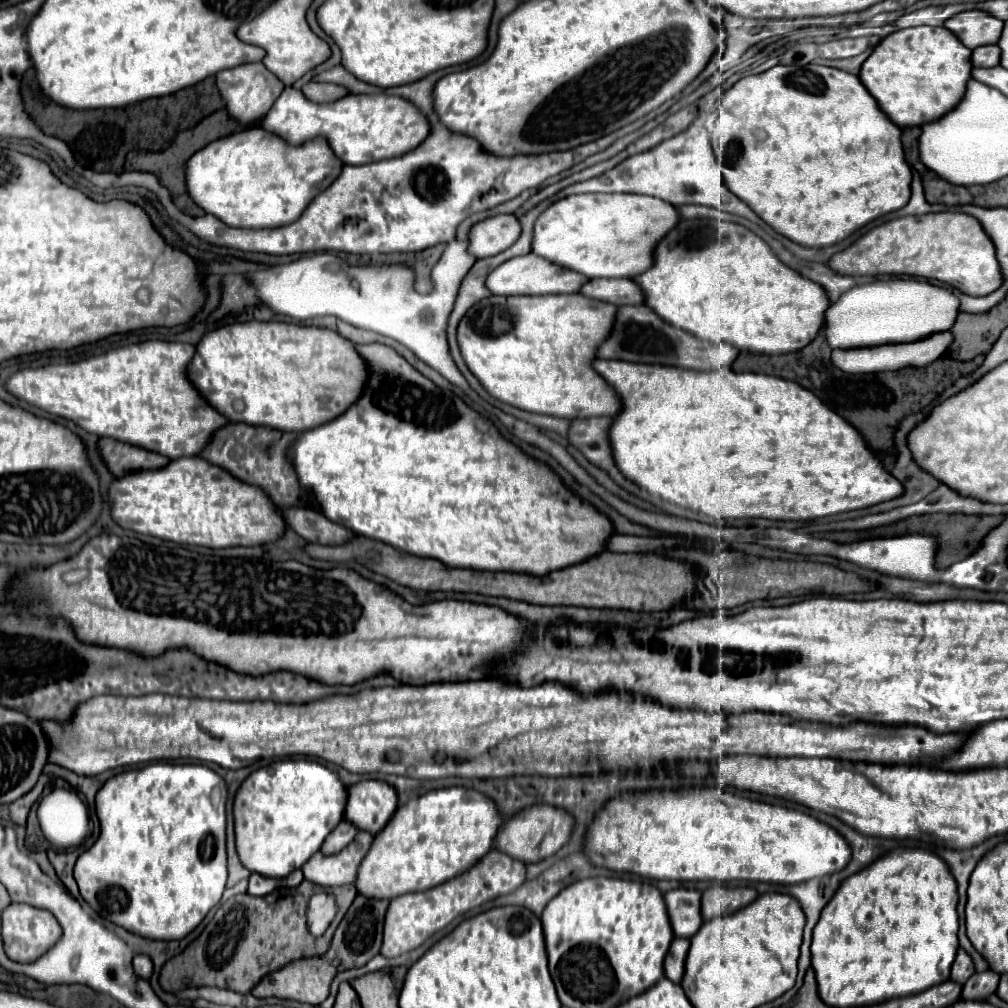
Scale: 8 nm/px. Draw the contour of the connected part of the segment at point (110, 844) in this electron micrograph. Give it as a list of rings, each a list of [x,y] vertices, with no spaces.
[[[156,762],[156,764],[148,764],[144,768],[126,770],[122,774],[112,776],[96,794],[96,814],[98,814],[98,820],[100,820],[100,836],[94,842],[92,848],[88,848],[86,852],[80,854],[80,858],[76,862],[76,868],[74,868],[74,878],[80,884],[82,898],[102,918],[106,918],[106,920],[122,926],[124,930],[128,930],[132,934],[138,934],[142,938],[182,940],[184,936],[188,936],[204,920],[204,916],[210,912],[210,908],[214,908],[220,902],[222,892],[226,888],[226,878],[228,878],[228,864],[226,864],[226,800],[228,800],[226,782],[214,770],[210,770],[202,764],[164,764],[164,762]]]

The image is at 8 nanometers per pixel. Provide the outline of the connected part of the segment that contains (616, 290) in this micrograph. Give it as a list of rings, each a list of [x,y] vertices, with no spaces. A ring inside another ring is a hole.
[[[596,278],[588,280],[582,288],[580,294],[586,298],[610,302],[614,306],[626,306],[626,304],[642,304],[642,294],[640,288],[636,286],[634,280],[608,280],[608,278]]]

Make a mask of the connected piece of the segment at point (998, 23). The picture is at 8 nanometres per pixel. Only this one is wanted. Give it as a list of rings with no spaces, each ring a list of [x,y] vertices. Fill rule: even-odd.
[[[966,10],[950,20],[946,20],[946,28],[958,36],[962,44],[966,44],[970,50],[986,44],[996,44],[1002,34],[1002,20],[994,18],[988,12],[982,10]]]

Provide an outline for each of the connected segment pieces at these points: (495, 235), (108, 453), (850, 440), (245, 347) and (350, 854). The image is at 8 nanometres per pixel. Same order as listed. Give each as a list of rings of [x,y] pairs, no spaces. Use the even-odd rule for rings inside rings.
[[[498,214],[486,218],[468,232],[468,254],[478,258],[496,256],[498,252],[510,248],[520,236],[518,218],[512,214]]]
[[[112,437],[100,438],[98,450],[100,450],[100,456],[102,456],[106,468],[116,478],[120,478],[128,472],[136,472],[136,470],[162,468],[170,462],[169,457],[160,456],[159,453],[156,454],[152,451],[148,452],[138,446],[130,446],[129,443],[124,444],[118,440],[112,440]]]
[[[594,360],[594,370],[620,394],[622,410],[612,418],[612,428],[608,428],[608,446],[612,448],[612,458],[624,476],[644,488],[652,496],[662,496],[676,506],[702,512],[706,516],[726,520],[726,518],[770,518],[770,520],[814,520],[838,512],[868,508],[886,500],[892,500],[902,494],[902,484],[890,476],[874,454],[866,448],[862,436],[846,424],[842,416],[824,406],[818,396],[800,384],[768,374],[752,374],[752,372],[732,372],[730,368],[720,368],[712,372],[696,372],[676,366],[660,366],[660,364],[628,364],[624,360]]]
[[[244,322],[222,326],[204,334],[186,366],[186,376],[206,402],[228,420],[244,420],[244,424],[268,426],[284,432],[304,432],[334,420],[356,402],[366,382],[366,366],[354,350],[354,344],[332,330],[284,322]],[[238,400],[244,400],[242,414],[234,408]]]
[[[360,832],[356,836],[356,840],[338,854],[326,856],[322,852],[316,852],[302,866],[304,878],[318,886],[324,886],[324,888],[354,884],[356,876],[358,876],[358,868],[372,846],[372,838],[374,836],[368,832]]]

